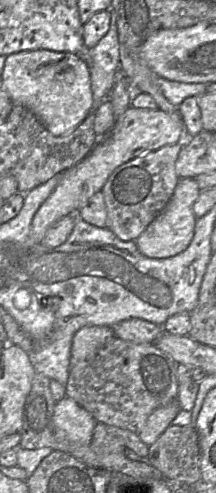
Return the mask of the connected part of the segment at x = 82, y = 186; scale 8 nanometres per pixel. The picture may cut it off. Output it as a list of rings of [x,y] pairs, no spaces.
[[[129,107],[116,118],[110,131],[99,137],[90,153],[73,167],[62,172],[61,179],[33,217],[30,237],[42,243],[48,228],[67,215],[78,213],[86,202],[101,191],[112,172],[122,164],[161,147],[185,140],[185,128],[178,113],[165,113],[160,109],[150,110]]]

